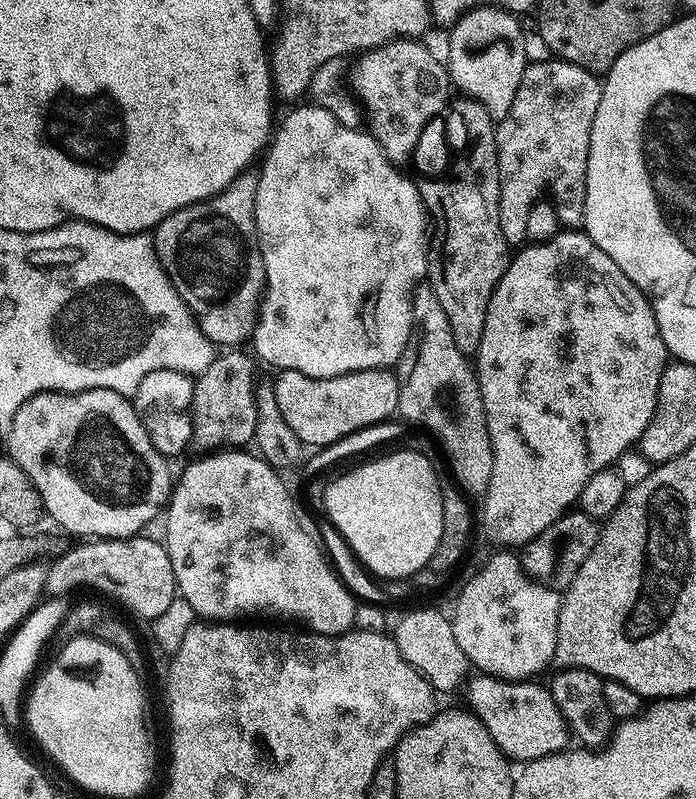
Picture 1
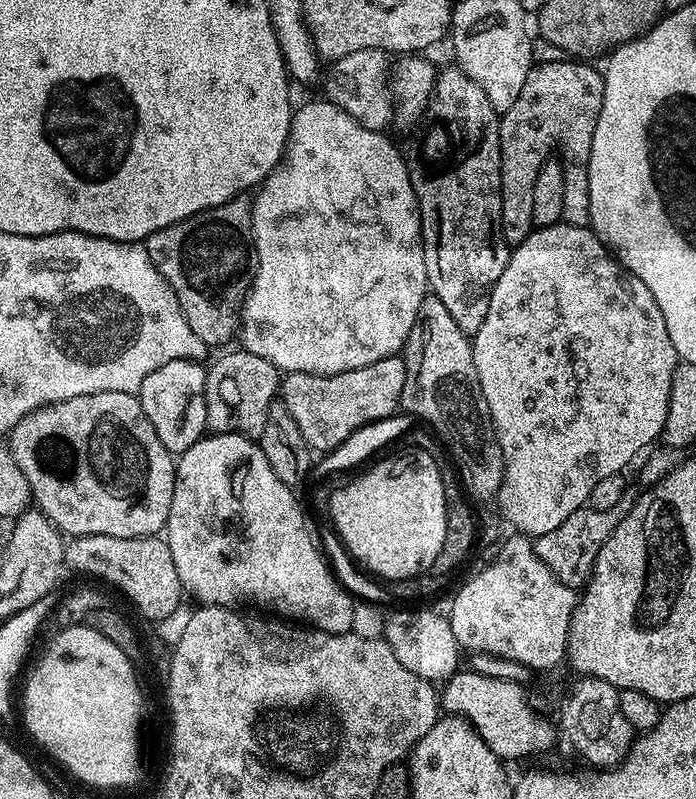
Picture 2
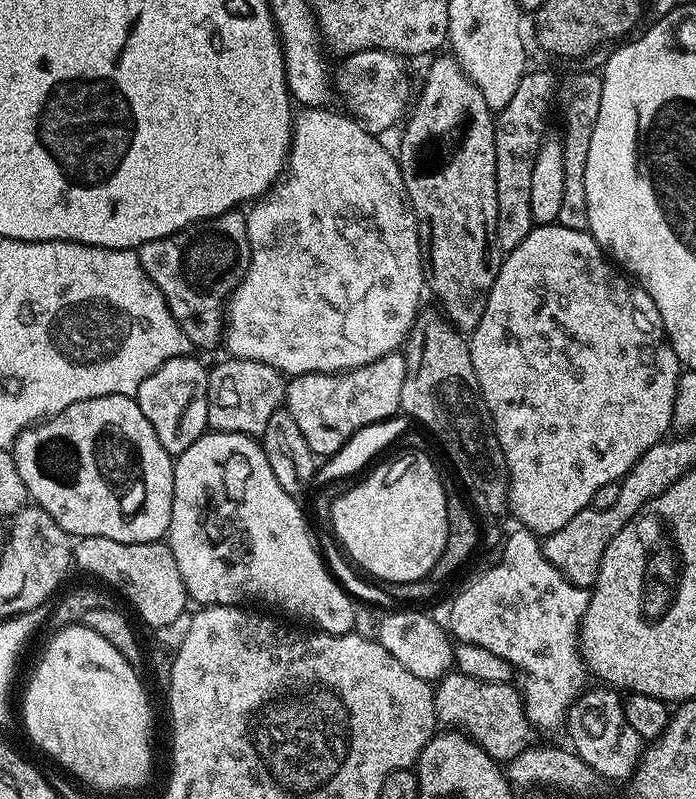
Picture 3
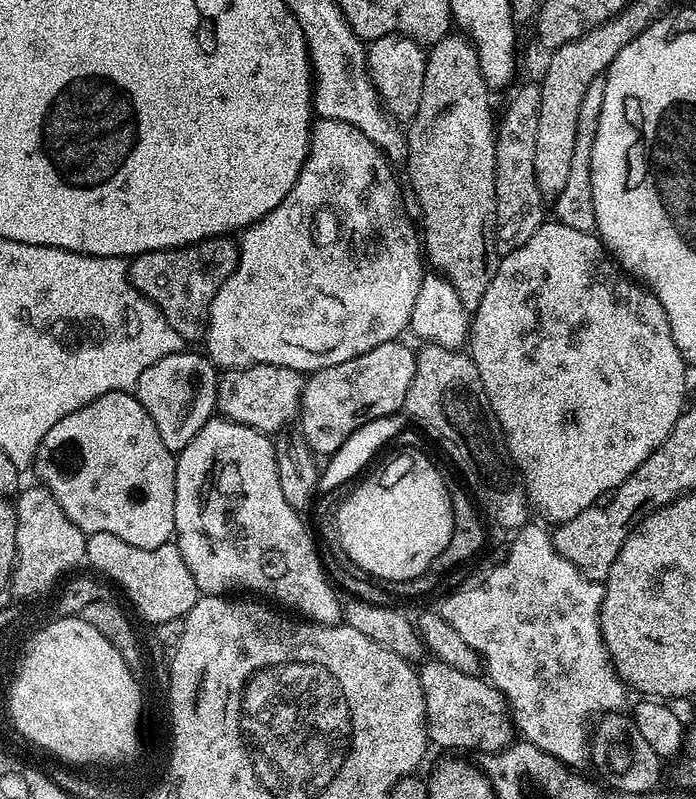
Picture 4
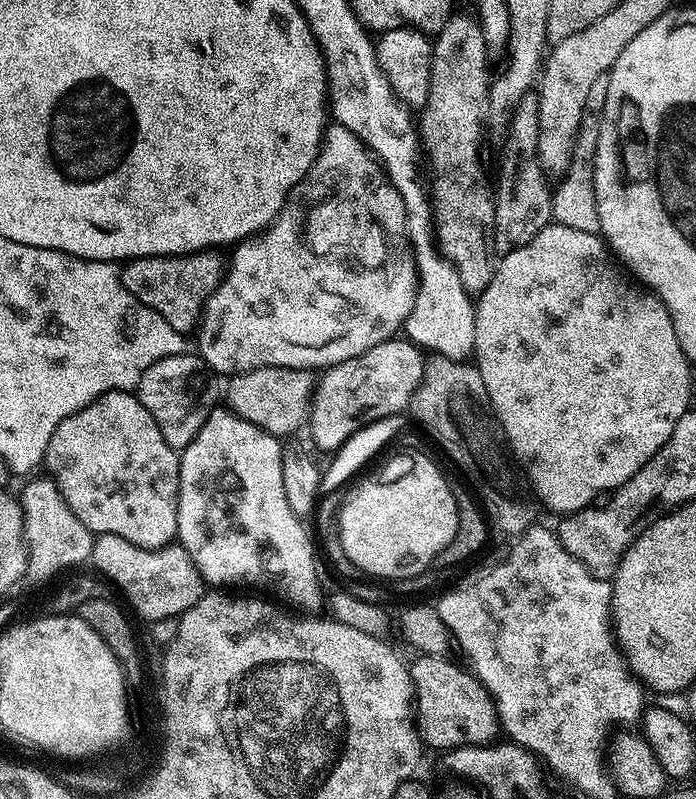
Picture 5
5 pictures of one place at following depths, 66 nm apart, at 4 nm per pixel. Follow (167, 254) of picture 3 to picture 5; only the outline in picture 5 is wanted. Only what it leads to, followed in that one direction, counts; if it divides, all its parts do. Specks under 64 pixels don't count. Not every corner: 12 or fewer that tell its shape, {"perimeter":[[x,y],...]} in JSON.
{"perimeter":[[216,250],[139,256],[120,281],[174,330],[197,327],[226,268]]}

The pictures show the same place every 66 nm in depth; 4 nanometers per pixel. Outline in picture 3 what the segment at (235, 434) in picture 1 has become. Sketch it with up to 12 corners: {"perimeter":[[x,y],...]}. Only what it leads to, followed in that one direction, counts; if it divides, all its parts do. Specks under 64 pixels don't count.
{"perimeter":[[261,360],[208,374],[208,428],[263,437],[285,373]]}

